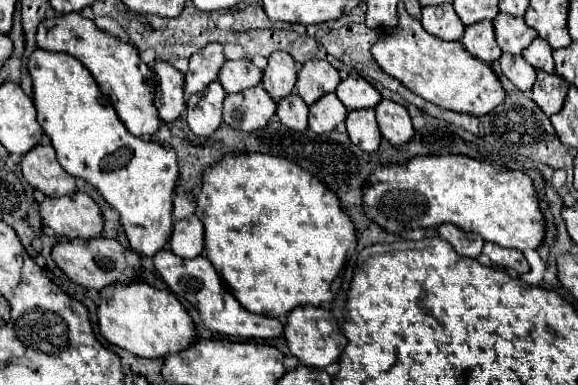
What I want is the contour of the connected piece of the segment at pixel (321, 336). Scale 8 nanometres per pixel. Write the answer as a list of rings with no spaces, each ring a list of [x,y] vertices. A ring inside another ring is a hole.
[[[297,307],[295,311],[289,313],[289,323],[285,325],[285,339],[287,345],[291,349],[291,353],[307,367],[327,367],[335,361],[339,361],[347,339],[345,335],[337,333],[337,329],[327,320],[333,319],[333,315],[329,311],[325,311],[323,307]]]

